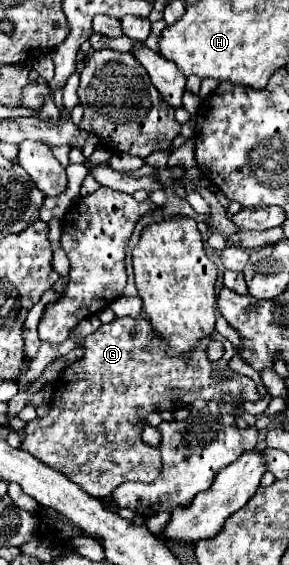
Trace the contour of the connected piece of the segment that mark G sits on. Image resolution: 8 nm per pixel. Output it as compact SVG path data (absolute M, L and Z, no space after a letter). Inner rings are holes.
M116 317L112 323L102 325L96 333L86 337L84 347L86 355L82 361L72 363L66 367L58 383L54 387L50 413L46 417L36 417L30 421L24 431L26 437L22 439L22 449L36 455L46 465L62 471L68 475L74 483L78 483L86 493L92 497L110 497L110 493L126 481L144 481L152 483L160 475L160 451L156 447L150 447L142 441L142 429L144 419L150 413L162 413L162 411L178 411L182 407L188 407L196 399L224 399L228 395L230 399L244 399L244 401L258 401L258 391L252 379L244 375L232 375L226 381L214 381L216 367L228 367L228 359L236 353L232 343L224 339L222 335L214 335L216 341L222 341L224 345L224 357L214 363L208 359L206 349L208 345L204 339L198 343L196 351L188 355L188 359L172 359L164 351L164 343L152 333L152 327L146 319L132 319L132 317Z

